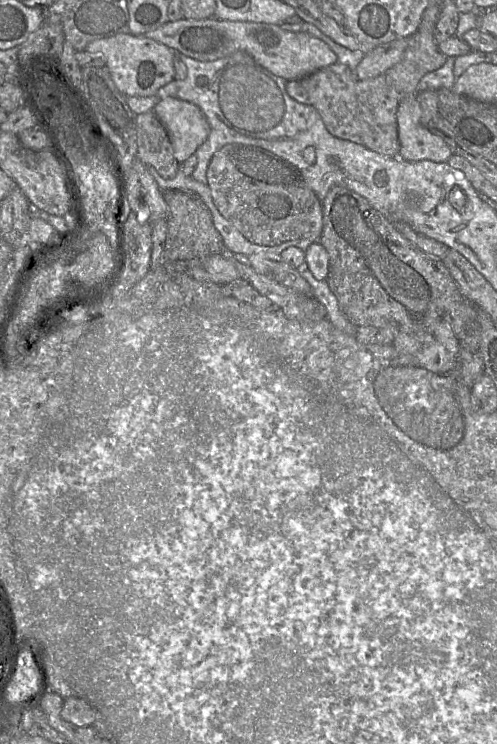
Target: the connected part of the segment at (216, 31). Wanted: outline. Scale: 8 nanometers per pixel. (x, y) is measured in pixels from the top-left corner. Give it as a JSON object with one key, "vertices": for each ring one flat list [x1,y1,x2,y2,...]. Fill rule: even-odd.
{"vertices":[[215,17,206,19,186,19,168,21,145,35,169,48,199,61,214,61,233,55,236,52,246,52,260,66,286,81,308,76,315,71,337,62,337,55,321,39,305,32,293,32,283,29,280,25,220,20]]}

